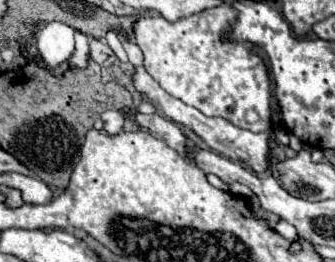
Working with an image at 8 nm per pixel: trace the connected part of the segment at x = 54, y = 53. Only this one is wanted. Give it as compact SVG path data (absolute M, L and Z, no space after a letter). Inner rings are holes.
M53 21L43 27L43 63L49 69L55 69L69 59L75 45L73 35L75 29L65 23Z

